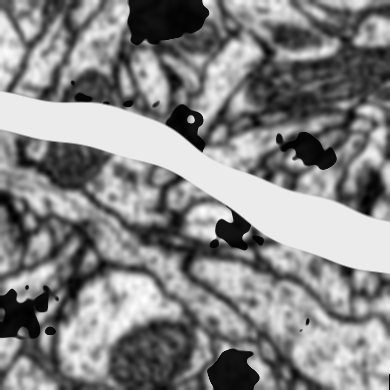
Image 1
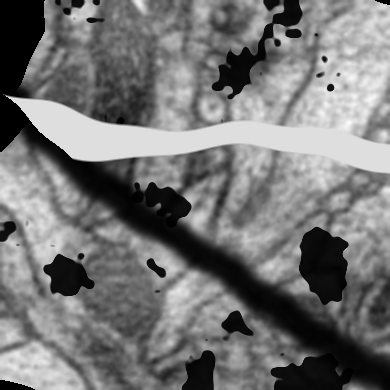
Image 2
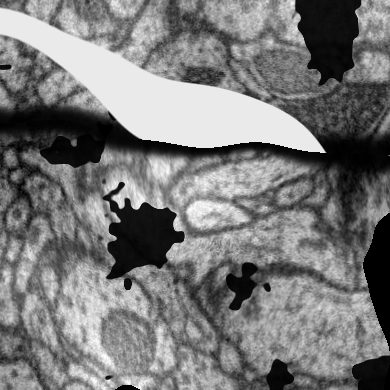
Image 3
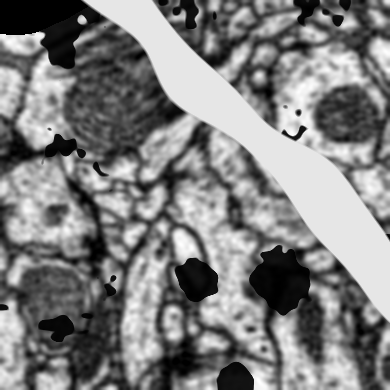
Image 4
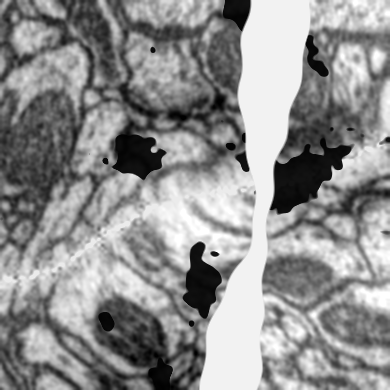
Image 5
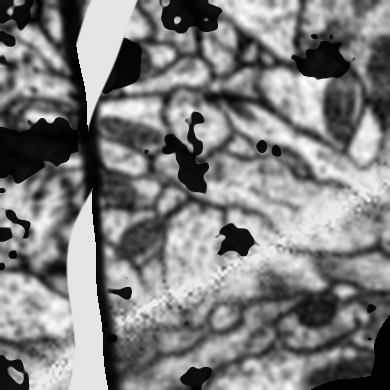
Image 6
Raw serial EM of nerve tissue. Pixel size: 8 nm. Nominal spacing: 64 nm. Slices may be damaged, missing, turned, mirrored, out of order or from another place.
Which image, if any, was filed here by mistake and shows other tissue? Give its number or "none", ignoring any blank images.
6

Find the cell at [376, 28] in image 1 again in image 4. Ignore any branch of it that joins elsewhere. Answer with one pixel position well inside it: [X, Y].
[54, 384]

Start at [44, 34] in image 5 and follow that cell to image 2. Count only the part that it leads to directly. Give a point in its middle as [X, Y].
[14, 268]

